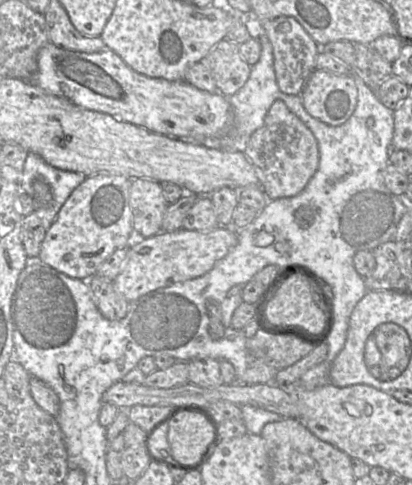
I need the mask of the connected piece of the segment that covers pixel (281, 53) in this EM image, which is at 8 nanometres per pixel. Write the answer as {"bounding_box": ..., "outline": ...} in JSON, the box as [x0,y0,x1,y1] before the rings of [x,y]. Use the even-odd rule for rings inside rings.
{"bounding_box":[261,16,318,96],"outline":[[[279,16],[261,22],[261,31],[273,47],[274,70],[279,89],[285,94],[301,96],[310,75],[316,69],[318,44],[292,16]]]}

